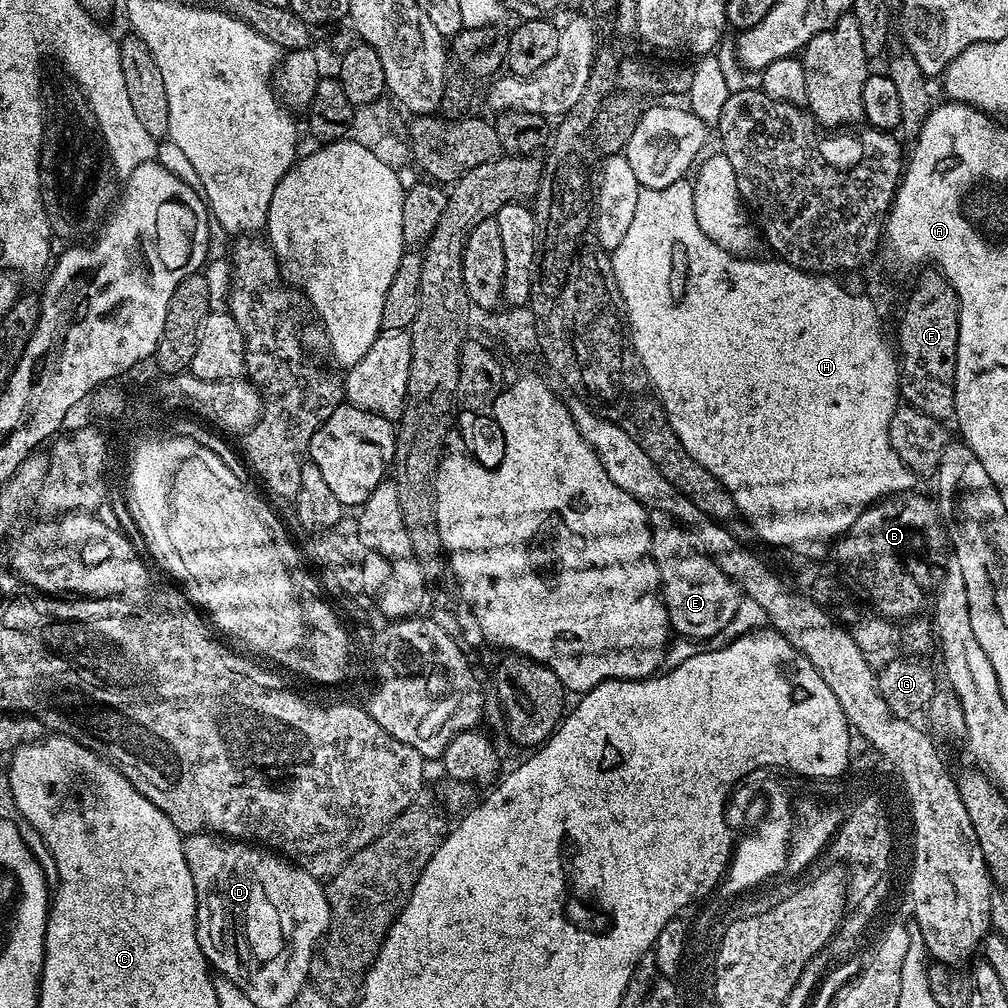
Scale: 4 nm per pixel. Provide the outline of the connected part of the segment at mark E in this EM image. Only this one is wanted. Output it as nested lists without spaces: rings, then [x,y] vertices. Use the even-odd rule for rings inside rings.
[[[651,510],[648,524],[652,528],[652,557],[658,566],[671,631],[681,632],[692,640],[719,637],[742,603],[739,586],[729,576],[722,574],[720,567],[696,547],[691,535],[674,518],[670,518],[670,514]]]

